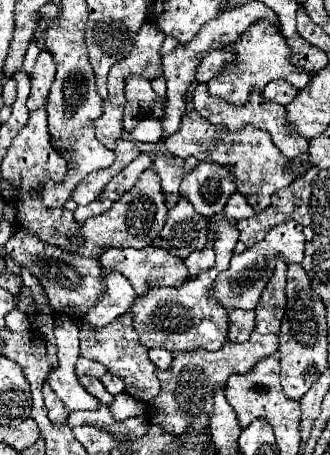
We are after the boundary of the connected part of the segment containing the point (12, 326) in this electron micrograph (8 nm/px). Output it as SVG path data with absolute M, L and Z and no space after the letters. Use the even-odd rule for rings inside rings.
M15 308L11 314L7 314L5 324L7 324L7 328L9 328L9 330L15 330L15 332L27 330L27 328L31 326L31 324L29 324L29 318L27 318L23 312L19 312L17 308Z

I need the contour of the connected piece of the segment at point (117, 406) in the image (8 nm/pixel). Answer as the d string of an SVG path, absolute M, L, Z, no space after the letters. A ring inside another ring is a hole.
M119 394L119 396L115 396L115 402L111 404L111 414L117 418L117 420L127 420L127 418L131 418L131 416L143 416L145 414L145 408L147 408L147 404L143 404L143 402L137 402L133 396L129 396L129 394Z

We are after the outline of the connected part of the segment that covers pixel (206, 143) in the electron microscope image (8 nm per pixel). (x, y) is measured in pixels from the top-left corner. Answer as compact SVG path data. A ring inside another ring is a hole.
M189 110L183 116L181 130L175 132L165 140L171 154L179 158L195 156L197 160L211 160L217 164L223 164L231 168L231 174L235 176L237 190L249 200L251 208L255 212L265 210L271 204L271 196L289 186L293 182L293 174L283 172L283 166L287 162L287 156L281 154L281 150L273 144L271 136L263 130L257 130L253 126L245 126L237 132L229 132L225 128L215 128L211 122L203 120L195 110Z

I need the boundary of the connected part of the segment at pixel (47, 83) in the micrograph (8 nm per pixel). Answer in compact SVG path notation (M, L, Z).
M41 50L37 64L33 68L33 74L31 74L31 96L27 100L29 110L43 108L47 104L47 92L51 88L53 76L55 76L53 56L47 50Z

